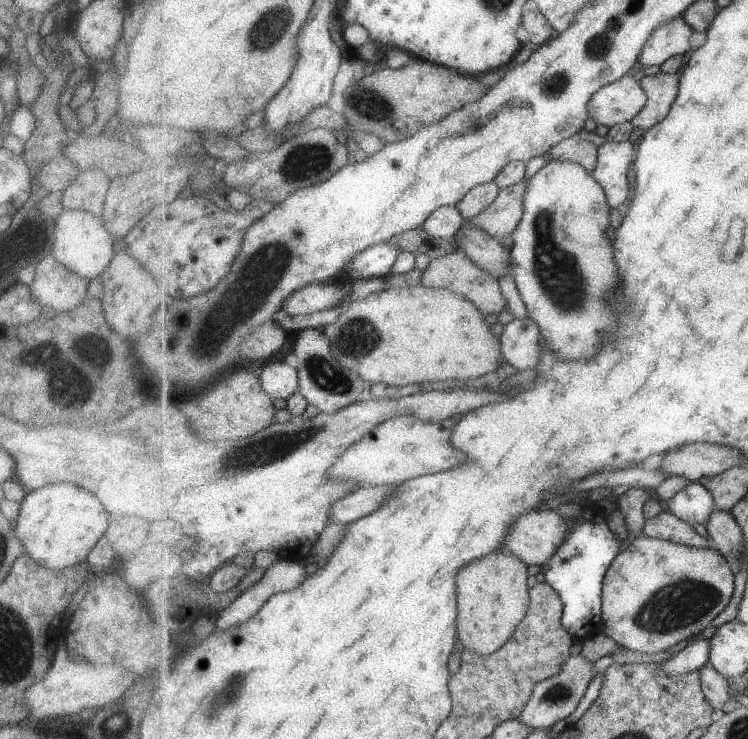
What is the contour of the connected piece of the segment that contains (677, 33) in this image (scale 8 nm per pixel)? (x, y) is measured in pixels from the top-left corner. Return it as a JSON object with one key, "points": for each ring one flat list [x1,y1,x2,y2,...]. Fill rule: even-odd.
{"points":[[677,16,673,22,663,24,657,28,651,38,647,40,641,56,640,63,646,66,662,66,674,56,683,56,689,50,695,50,696,45,691,41,695,30,687,24,684,16]]}

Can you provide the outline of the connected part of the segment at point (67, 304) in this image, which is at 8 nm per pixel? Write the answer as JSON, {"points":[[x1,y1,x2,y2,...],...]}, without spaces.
{"points":[[52,255,47,256,34,266,34,278,28,286,31,290,31,296,37,304,41,304,41,307,51,307,59,312,75,309,89,296,86,290,88,281,85,278,79,278,73,272,69,272]]}

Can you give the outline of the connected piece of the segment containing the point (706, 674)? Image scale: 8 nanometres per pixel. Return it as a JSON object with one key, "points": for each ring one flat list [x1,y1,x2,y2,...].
{"points":[[710,663,705,664,701,670,701,688,706,690,707,698,711,706,717,711,717,715,727,713,732,709,731,694,729,693,729,680]]}

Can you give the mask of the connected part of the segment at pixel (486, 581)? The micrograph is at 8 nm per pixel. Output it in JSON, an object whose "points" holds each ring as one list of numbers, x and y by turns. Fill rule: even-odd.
{"points":[[495,552,481,560,475,560,459,574,459,640,467,650,479,652,481,656,493,654,507,644,507,640,515,634,519,624,523,622,531,606,530,588,527,586,529,578,528,564,516,554]]}

